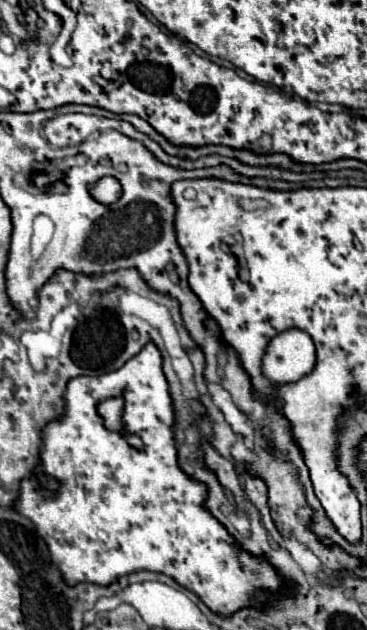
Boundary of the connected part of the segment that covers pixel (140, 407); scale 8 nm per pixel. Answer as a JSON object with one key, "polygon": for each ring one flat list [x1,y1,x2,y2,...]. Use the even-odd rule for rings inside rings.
{"polygon":[[146,344,130,360,132,364,124,364,116,372,96,376,96,378,78,376,68,382,66,396,64,396,66,416,46,426,44,446,40,454,42,464,38,466,38,472,44,470,46,474,54,476,62,486,56,494,52,494,50,490,40,488,38,478,22,480,16,510,36,524,38,534,48,542,52,558,56,558,56,566,62,570,66,582,70,584,94,582,94,584,108,586,110,582,114,582,114,578,120,578,122,574,132,574,134,570,152,570,152,572,162,572,166,576,172,576,178,584,198,594,210,610,218,610,218,614,234,614,238,606,250,606,250,602,254,602,256,608,262,606,262,598,268,598,268,594,272,592,280,592,284,580,262,556,252,556,234,546,234,538,226,532,226,528,218,524,218,520,214,520,208,510,204,510,206,486,202,482,190,480,178,468,178,456,176,456,174,432,172,432,174,412,172,412,168,382,162,372,160,350,154,344],[96,394,102,394,98,396,98,400,124,398,122,422,128,432,134,432,142,438,144,448,132,448,122,434,106,430,96,410,100,402,96,400,76,402,76,400,88,400,90,396],[102,428,104,428,104,466,94,466,94,470,88,470,92,468,92,462,88,464,82,454,92,450,90,448,86,450,84,442,92,440,96,432]]}

